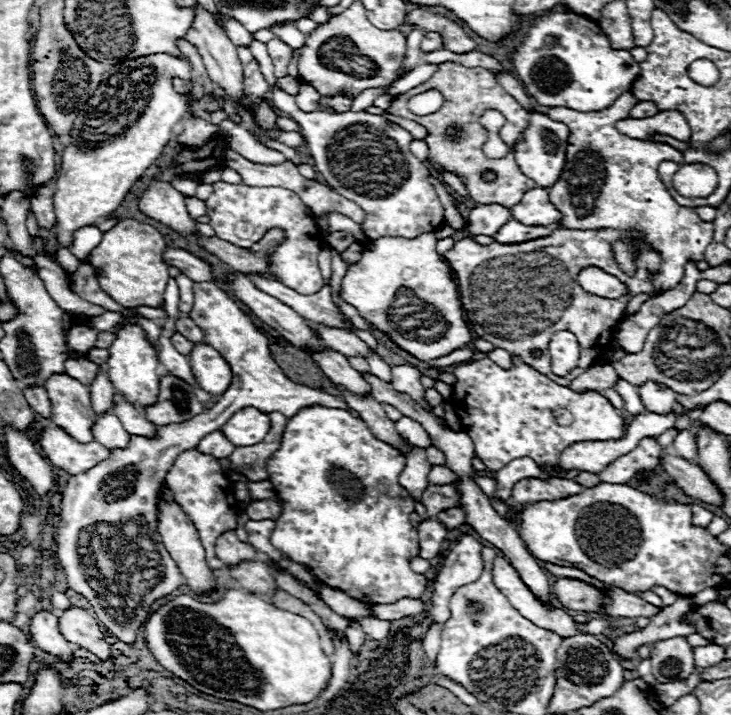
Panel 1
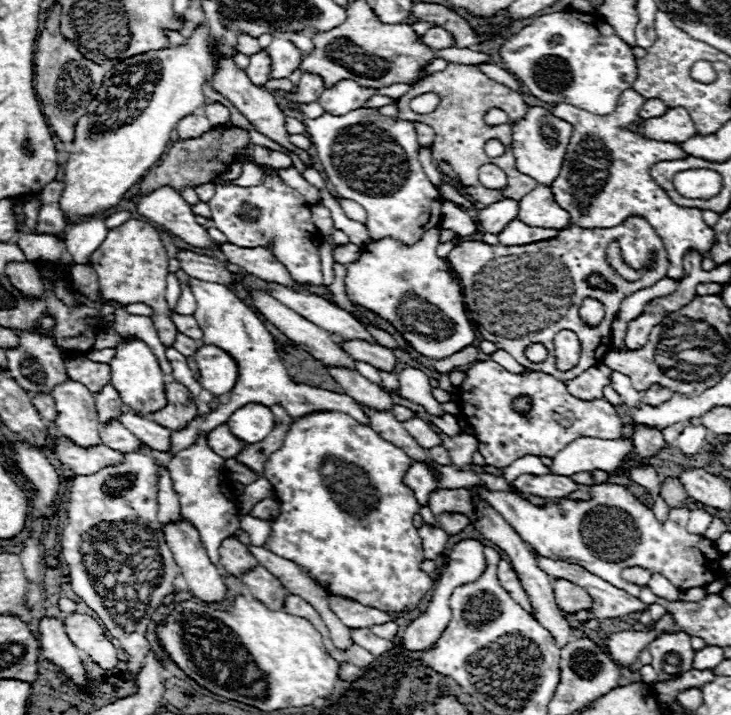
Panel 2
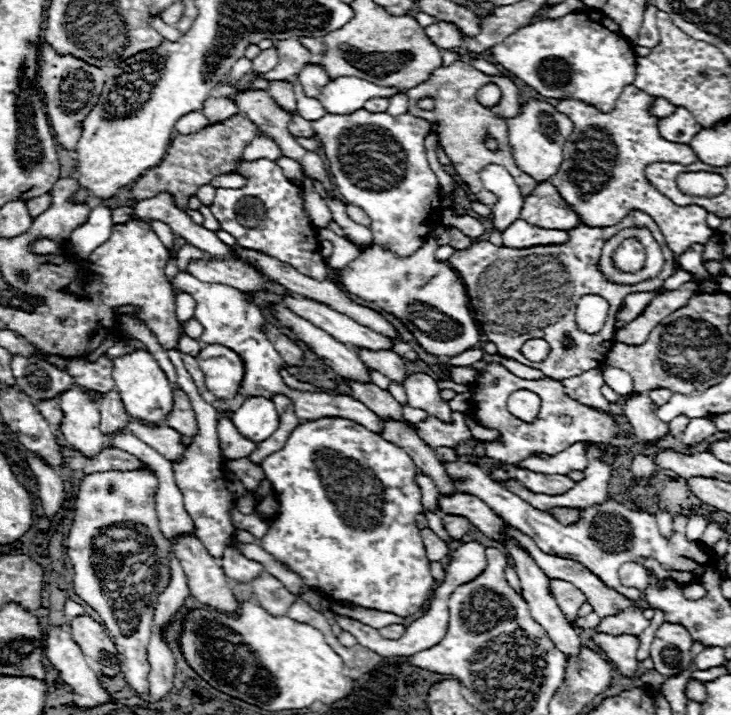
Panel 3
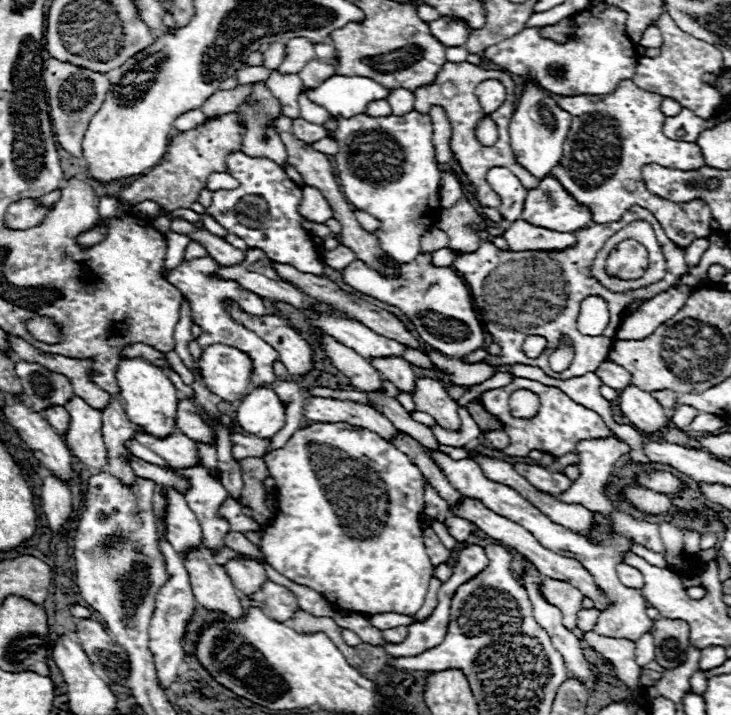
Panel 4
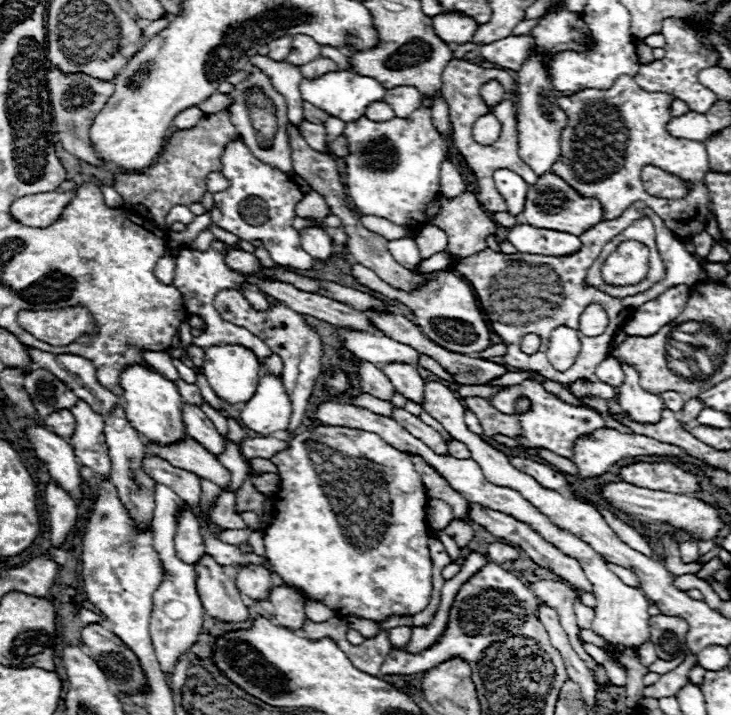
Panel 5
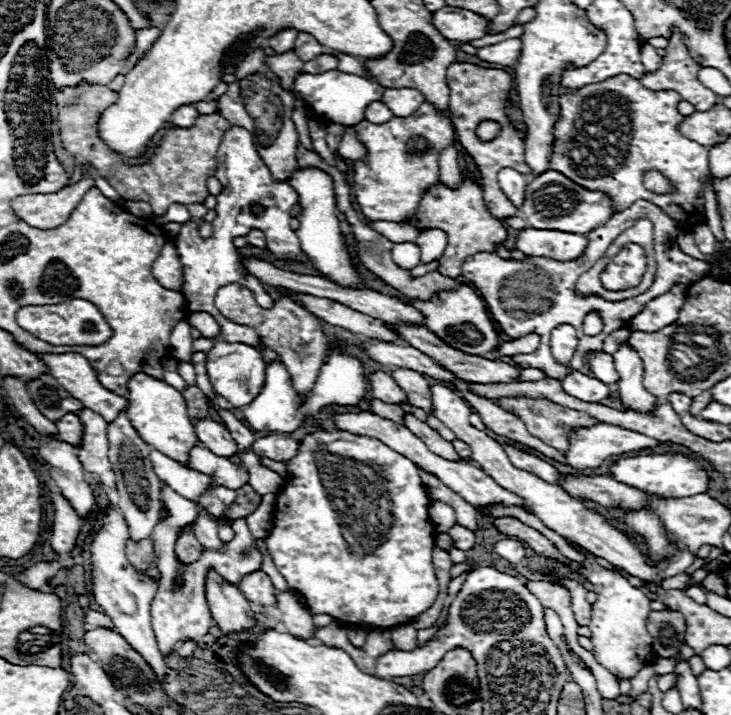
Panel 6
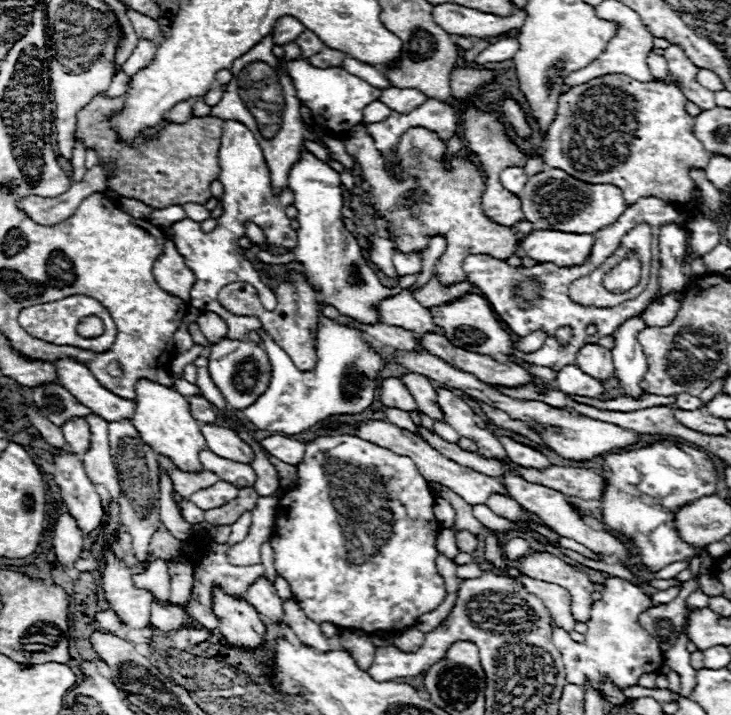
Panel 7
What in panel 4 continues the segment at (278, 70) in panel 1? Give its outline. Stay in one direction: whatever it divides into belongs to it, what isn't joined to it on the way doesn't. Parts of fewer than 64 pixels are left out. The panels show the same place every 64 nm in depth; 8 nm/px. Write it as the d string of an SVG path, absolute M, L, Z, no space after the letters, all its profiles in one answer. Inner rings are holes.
M292 38L286 42L286 56L278 70L286 74L298 74L312 58L316 58L314 44L308 38ZM250 66L246 69L237 71L236 78L240 85L250 84L257 81L266 81L270 75L270 70L261 67Z

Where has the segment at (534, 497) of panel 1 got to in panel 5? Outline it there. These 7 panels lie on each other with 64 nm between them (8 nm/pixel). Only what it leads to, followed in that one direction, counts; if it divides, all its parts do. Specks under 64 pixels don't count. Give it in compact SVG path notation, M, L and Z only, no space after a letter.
M512 456L510 462L514 464L514 468L534 476L542 486L546 488L554 488L558 492L570 492L570 484L568 480L564 478L564 474L560 474L558 470L554 470L552 466L548 464L540 464L536 460L530 460L530 458L520 458L520 456Z

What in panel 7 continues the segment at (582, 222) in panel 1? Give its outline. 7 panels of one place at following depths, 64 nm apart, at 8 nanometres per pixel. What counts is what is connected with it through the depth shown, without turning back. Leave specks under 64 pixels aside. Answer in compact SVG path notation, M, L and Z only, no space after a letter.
M600 76L582 86L570 88L558 100L556 118L552 120L546 142L542 146L544 164L550 168L560 168L570 176L594 182L594 184L616 184L624 190L626 204L634 204L642 196L658 196L674 206L684 206L690 200L694 182L688 176L690 168L706 168L708 154L692 134L694 116L686 112L688 98L678 92L676 86L664 82L638 82L630 76Z

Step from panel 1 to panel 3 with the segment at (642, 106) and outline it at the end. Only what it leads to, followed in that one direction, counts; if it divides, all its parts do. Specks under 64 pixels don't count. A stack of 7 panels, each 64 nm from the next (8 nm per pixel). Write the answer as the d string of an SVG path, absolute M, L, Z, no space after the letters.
M654 100L654 104L652 104L652 114L656 114L658 118L670 116L674 110L676 110L676 106L672 106L668 100Z

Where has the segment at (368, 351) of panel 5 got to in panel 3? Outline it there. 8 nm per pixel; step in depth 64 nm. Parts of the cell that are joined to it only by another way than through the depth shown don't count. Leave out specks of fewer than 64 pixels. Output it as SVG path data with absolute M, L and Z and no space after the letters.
M284 296L284 302L294 314L302 316L304 320L310 320L314 326L322 328L324 332L330 332L330 336L342 340L342 344L348 344L352 348L392 350L390 338L354 322L350 316L340 314L326 304L320 304L304 296Z

